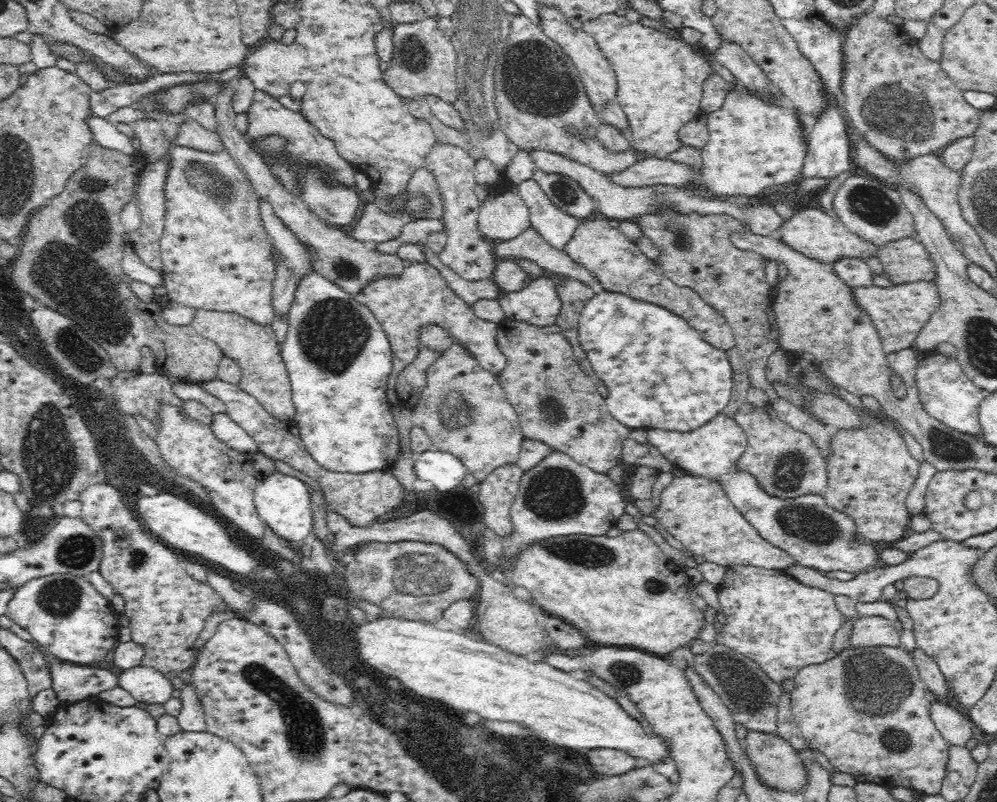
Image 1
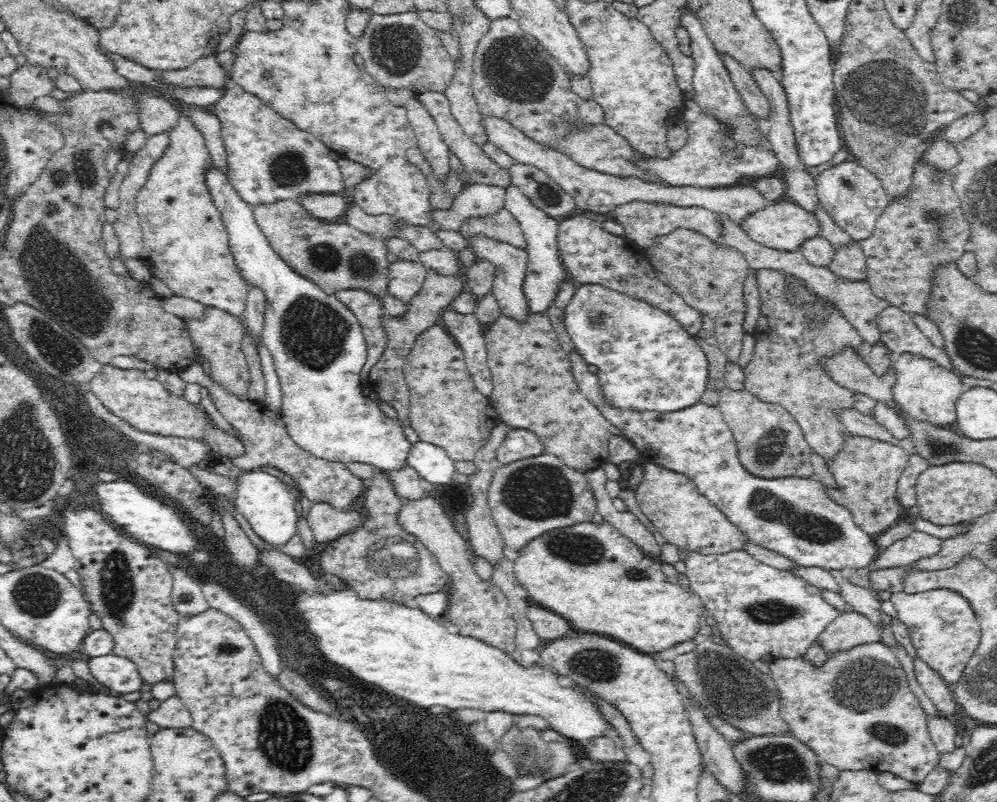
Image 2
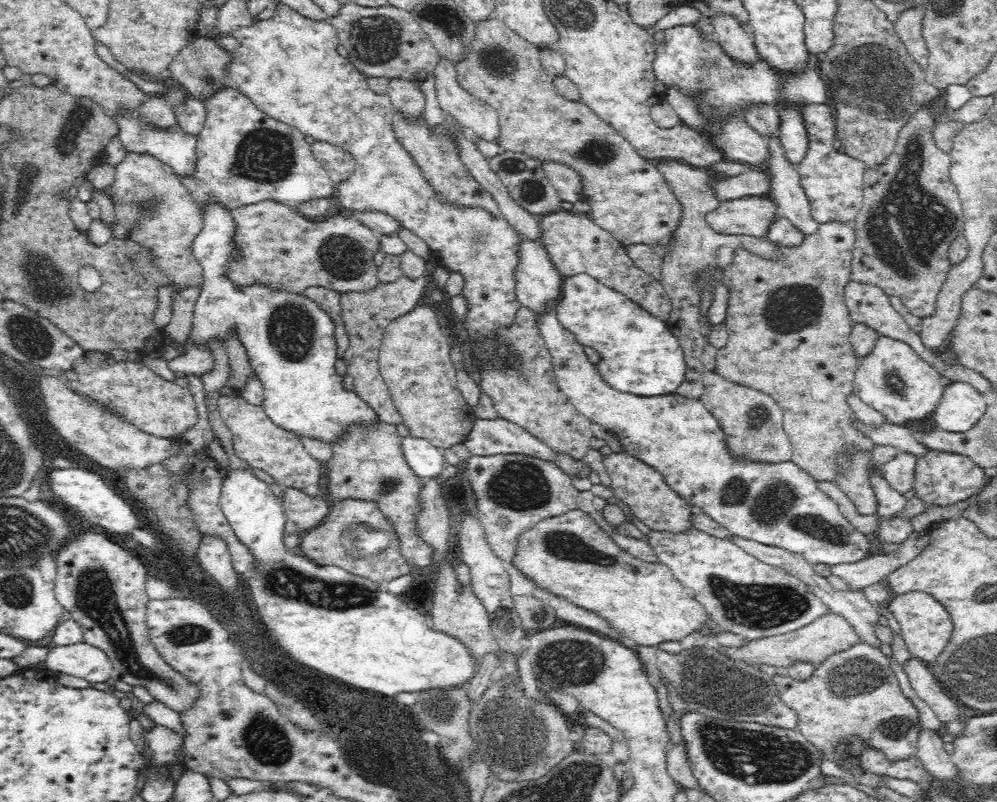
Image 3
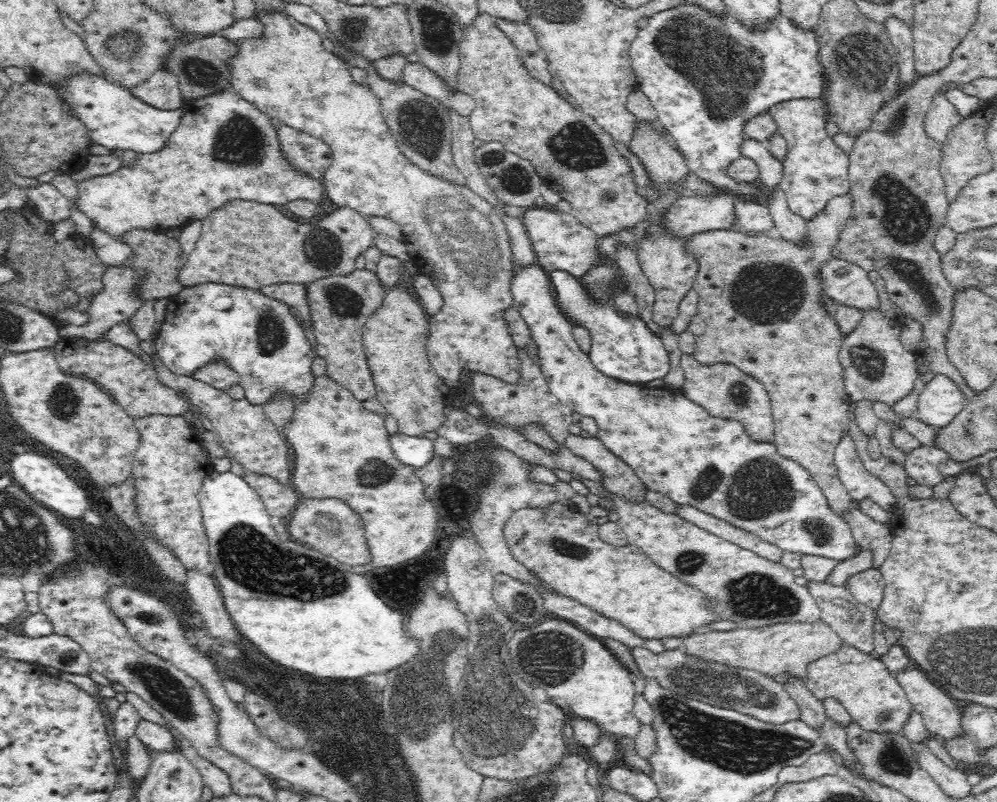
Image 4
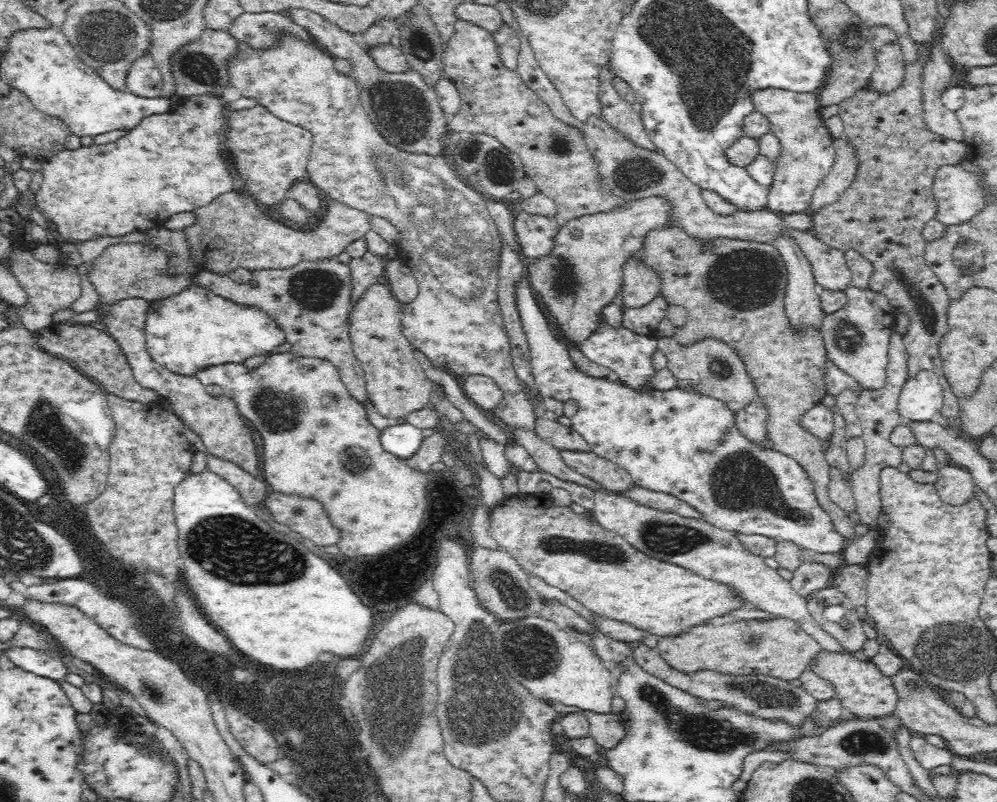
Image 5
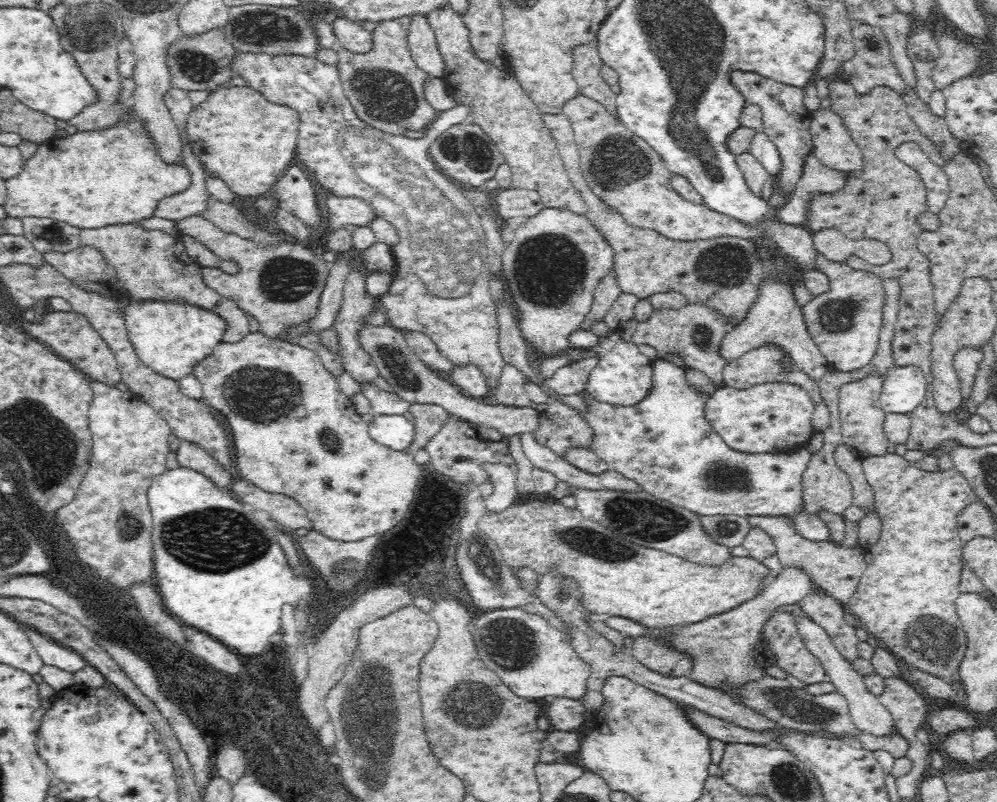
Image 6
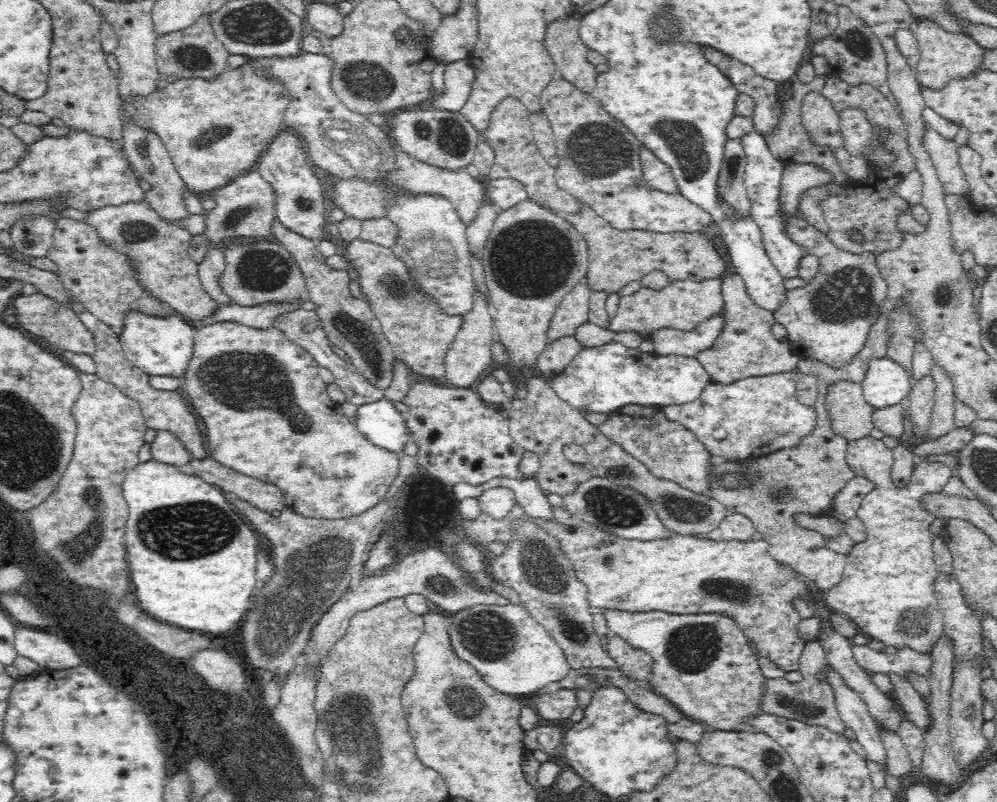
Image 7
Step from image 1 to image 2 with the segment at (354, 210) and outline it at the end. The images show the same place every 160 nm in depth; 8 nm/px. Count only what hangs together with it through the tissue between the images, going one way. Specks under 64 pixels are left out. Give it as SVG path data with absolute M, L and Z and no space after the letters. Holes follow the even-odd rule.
M310 194L296 200L315 219L336 221L347 212L344 198L334 194Z

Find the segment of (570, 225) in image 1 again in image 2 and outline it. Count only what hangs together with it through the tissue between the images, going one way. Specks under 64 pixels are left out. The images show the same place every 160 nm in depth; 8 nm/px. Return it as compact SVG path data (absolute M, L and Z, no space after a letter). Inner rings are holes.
M513 185L508 186L504 194L504 207L514 216L520 225L524 241L526 241L526 255L528 259L525 264L525 275L523 280L523 291L527 300L529 313L545 313L552 304L558 288L562 281L569 279L567 270L563 267L558 253L556 241L557 225L559 218L552 219L544 212L538 211L530 205L528 198L522 195Z

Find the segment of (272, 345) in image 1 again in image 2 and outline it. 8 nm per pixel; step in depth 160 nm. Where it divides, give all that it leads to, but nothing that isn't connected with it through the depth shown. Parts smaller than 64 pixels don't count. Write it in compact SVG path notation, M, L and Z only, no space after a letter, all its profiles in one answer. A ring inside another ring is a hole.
M208 306L204 313L202 320L184 319L184 327L188 331L196 352L209 364L210 376L218 386L222 386L226 392L233 394L236 398L249 398L250 372L241 348L244 336L242 325L234 319L234 316L221 308Z

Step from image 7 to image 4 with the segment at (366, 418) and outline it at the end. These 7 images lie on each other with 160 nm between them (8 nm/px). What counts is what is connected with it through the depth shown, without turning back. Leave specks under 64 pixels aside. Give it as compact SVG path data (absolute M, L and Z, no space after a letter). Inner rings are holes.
M396 433L389 436L391 449L404 465L418 468L434 458L433 442L424 435Z

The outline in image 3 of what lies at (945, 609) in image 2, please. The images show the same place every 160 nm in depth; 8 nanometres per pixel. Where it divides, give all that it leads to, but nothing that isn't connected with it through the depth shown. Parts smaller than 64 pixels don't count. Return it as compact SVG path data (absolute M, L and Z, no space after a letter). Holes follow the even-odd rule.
M917 591L906 595L894 594L885 605L889 607L890 612L894 614L894 618L900 625L899 634L913 657L924 661L926 664L934 662L934 658L940 654L941 648L949 639L953 627L948 613L931 596Z

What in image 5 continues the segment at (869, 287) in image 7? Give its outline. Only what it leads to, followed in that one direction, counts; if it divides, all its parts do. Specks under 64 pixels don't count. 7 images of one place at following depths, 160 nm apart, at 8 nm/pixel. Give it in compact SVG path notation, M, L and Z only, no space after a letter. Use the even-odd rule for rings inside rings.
M850 283L843 288L846 302L832 314L824 313L818 330L823 338L828 359L846 371L855 382L866 388L881 387L887 366L888 343L895 314L889 309L886 296L871 288L857 288Z

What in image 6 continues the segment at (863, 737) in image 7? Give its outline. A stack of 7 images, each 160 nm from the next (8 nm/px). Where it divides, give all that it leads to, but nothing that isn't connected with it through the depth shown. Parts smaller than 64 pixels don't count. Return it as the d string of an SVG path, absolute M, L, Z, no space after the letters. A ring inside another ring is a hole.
M799 615L796 616L796 629L798 629L798 634L806 648L812 653L820 667L824 669L826 681L829 681L835 687L835 693L846 699L847 711L854 728L876 737L890 736L890 732L894 730L894 723L891 722L890 713L883 708L877 696L868 691L863 680L864 677L856 673L852 666L846 662L846 659L838 653L835 646L831 644L826 630L809 616Z

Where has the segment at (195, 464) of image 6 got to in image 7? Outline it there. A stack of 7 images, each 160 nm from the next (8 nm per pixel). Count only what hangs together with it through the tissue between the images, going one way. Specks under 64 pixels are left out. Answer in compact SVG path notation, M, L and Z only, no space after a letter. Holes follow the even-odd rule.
M153 429L148 434L146 442L150 456L158 462L165 462L177 468L182 468L192 459L189 452L170 431Z

